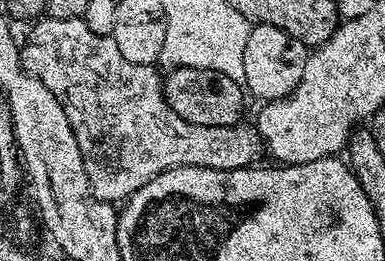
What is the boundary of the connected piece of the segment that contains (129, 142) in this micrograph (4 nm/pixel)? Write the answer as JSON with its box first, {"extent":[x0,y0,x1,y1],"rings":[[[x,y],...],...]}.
{"extent":[20,17,264,204],"rings":[[[43,17],[41,20],[35,21],[34,26],[30,30],[30,35],[26,38],[26,43],[23,41],[20,46],[21,53],[24,55],[24,65],[28,73],[34,74],[35,77],[48,88],[56,97],[59,104],[65,110],[65,116],[68,117],[69,126],[73,130],[73,135],[76,136],[77,146],[81,150],[82,163],[85,166],[85,174],[88,176],[90,193],[94,198],[100,199],[102,202],[111,204],[125,201],[127,198],[139,190],[148,180],[155,178],[160,172],[171,170],[174,167],[199,166],[200,168],[212,168],[213,170],[245,170],[253,167],[254,162],[258,157],[263,157],[264,147],[262,138],[258,134],[257,125],[239,124],[237,126],[197,126],[188,120],[184,120],[167,104],[166,99],[162,94],[161,77],[156,76],[153,67],[132,64],[124,60],[120,54],[120,50],[116,47],[116,42],[112,36],[106,38],[102,34],[97,34],[92,27],[82,18],[51,18]]]}

